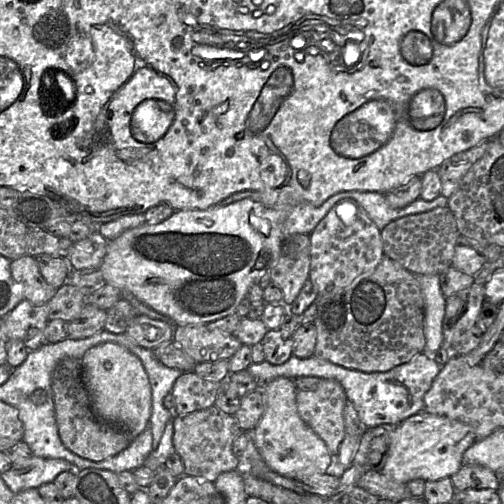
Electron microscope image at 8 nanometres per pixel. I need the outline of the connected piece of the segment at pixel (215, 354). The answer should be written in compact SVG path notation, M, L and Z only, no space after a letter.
M199 324L175 326L173 341L196 363L229 360L243 345L234 334Z

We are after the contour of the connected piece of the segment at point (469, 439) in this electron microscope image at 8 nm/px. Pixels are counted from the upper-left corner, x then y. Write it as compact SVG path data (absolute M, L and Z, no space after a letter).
M423 409L396 425L382 473L405 484L415 479L451 478L463 466L464 452L475 442L475 433L468 424Z

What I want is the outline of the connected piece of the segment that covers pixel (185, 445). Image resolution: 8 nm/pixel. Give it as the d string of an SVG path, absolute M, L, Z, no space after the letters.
M216 405L177 416L174 419L173 444L184 464L184 474L214 483L221 473L240 469L241 460L234 455L232 445L241 432L235 416L223 412Z

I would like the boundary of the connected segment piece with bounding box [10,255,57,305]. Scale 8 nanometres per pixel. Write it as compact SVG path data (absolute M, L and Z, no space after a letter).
M22 256L11 261L13 280L20 286L23 297L34 305L47 304L57 289L49 285L40 273L33 256Z

